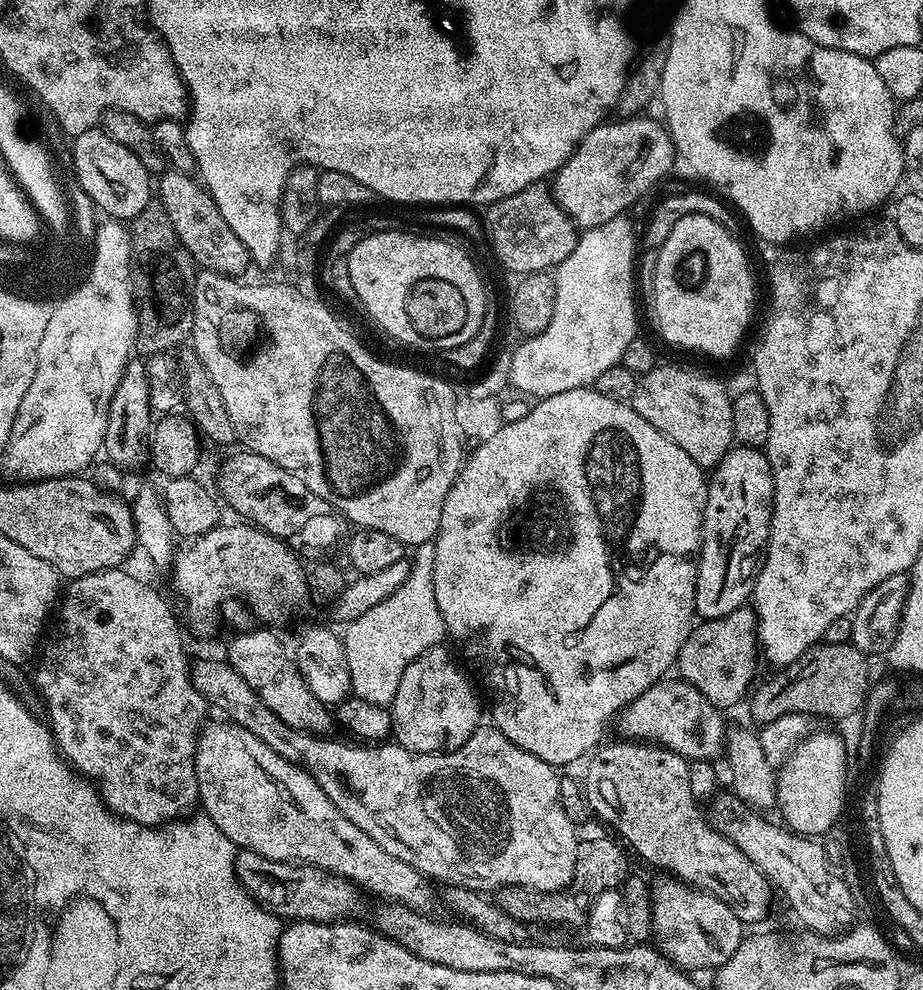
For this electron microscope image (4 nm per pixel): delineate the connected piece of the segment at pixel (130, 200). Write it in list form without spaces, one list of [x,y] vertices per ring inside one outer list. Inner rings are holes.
[[[97,126],[78,134],[71,144],[70,164],[74,169],[74,177],[76,176],[75,183],[105,217],[130,222],[153,199],[154,184],[142,162],[102,127]]]

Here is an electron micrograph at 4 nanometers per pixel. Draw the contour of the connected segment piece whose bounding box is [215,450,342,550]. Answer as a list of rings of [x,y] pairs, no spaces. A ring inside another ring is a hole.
[[[239,451],[221,466],[220,477],[215,484],[219,499],[240,515],[237,517],[285,541],[293,550],[328,548],[339,538],[342,520],[330,502],[318,498],[318,494],[314,494],[306,482],[282,470],[282,466],[253,452]]]

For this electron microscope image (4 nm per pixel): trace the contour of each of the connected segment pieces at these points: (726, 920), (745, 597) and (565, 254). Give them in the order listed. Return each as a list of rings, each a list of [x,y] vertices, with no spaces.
[[[661,875],[661,880],[652,880],[652,934],[655,947],[665,960],[681,970],[692,968],[709,968],[715,970],[726,963],[738,950],[740,943],[746,938],[745,925],[714,894],[705,892],[703,888],[693,888],[683,880],[671,875]]]
[[[733,446],[711,469],[704,530],[696,570],[696,616],[722,618],[745,607],[756,584],[758,561],[772,526],[772,467],[760,448]]]
[[[544,182],[531,184],[518,190],[518,194],[510,194],[510,198],[502,198],[489,204],[483,212],[482,223],[487,243],[492,243],[492,252],[500,259],[501,266],[509,268],[510,271],[516,272],[515,274],[554,270],[562,261],[570,258],[570,250],[574,250],[578,239],[577,225],[560,209],[560,204],[552,195],[549,185]]]

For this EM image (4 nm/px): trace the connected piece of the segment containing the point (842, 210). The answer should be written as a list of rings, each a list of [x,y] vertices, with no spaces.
[[[801,31],[797,36],[792,36],[792,40],[796,40],[796,144],[740,144],[740,140],[736,140],[736,144],[680,144],[680,136],[672,139],[672,147],[678,153],[679,159],[681,156],[706,183],[720,188],[718,192],[721,197],[729,196],[736,203],[735,211],[741,217],[744,215],[749,226],[762,239],[769,240],[772,244],[784,244],[795,236],[808,236],[835,220],[844,220],[847,216],[868,212],[871,208],[878,207],[904,180],[904,149],[901,137],[894,131],[898,104],[892,99],[890,90],[886,90],[886,82],[882,82],[882,74],[878,74],[875,63],[867,56],[850,54],[841,48],[822,46]]]

